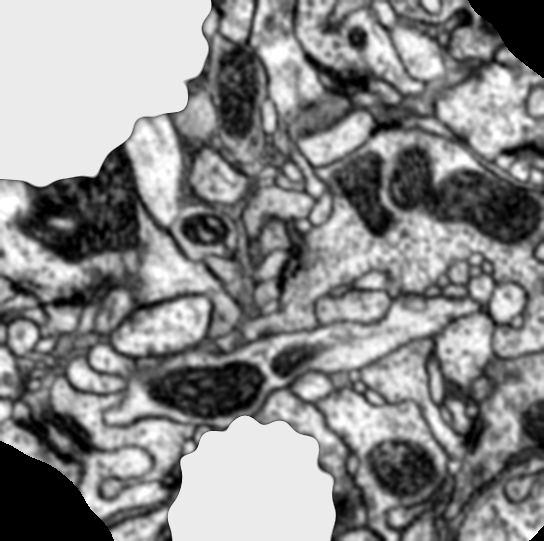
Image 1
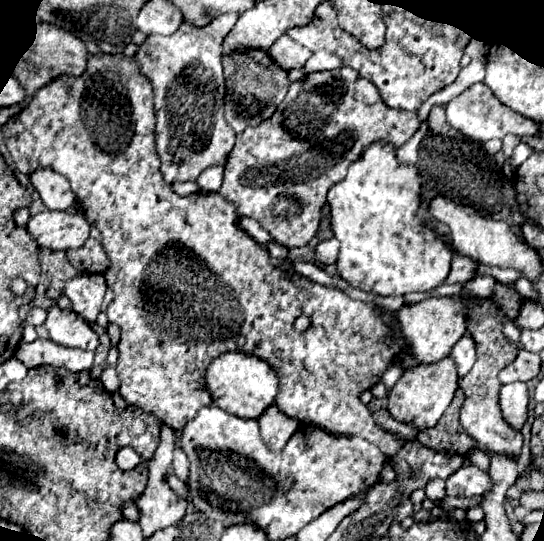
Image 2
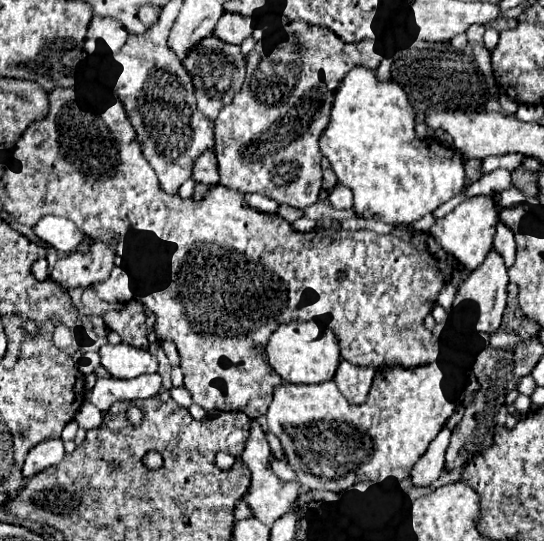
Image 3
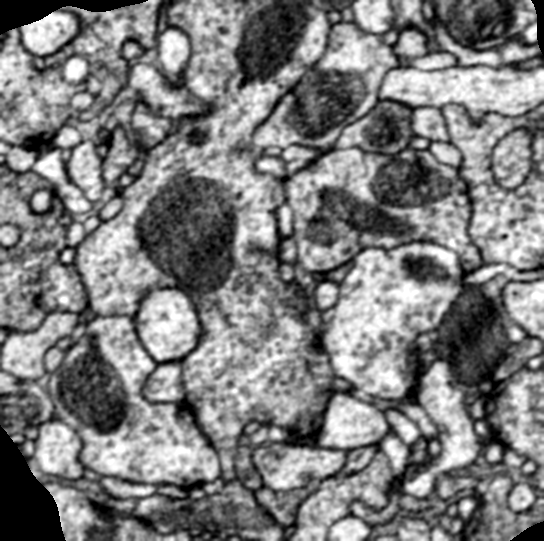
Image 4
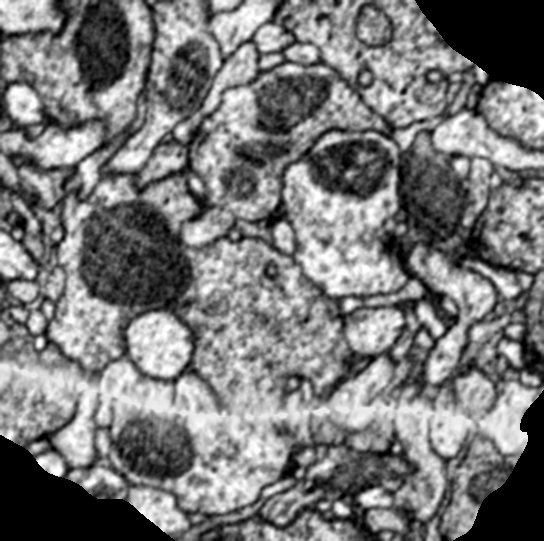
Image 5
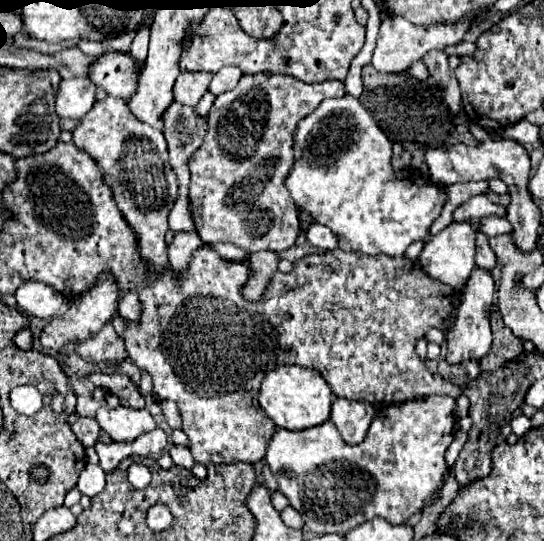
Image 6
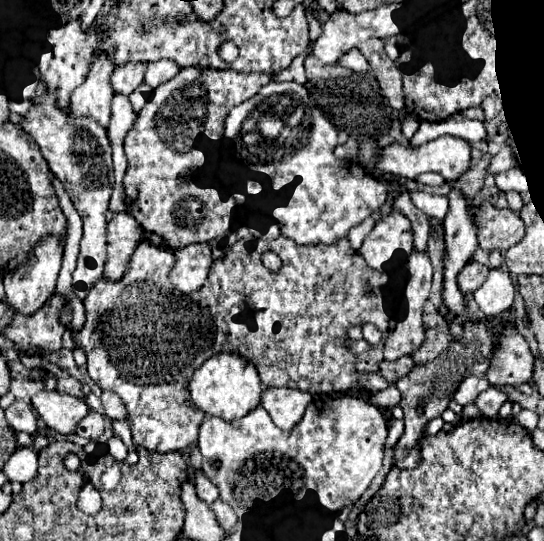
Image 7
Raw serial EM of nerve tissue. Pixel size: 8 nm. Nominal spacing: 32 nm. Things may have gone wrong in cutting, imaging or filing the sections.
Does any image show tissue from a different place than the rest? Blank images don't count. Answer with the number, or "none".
1

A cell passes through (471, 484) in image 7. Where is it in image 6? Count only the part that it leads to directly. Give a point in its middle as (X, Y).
(536, 504)

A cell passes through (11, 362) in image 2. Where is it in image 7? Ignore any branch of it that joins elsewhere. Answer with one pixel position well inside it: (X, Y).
(22, 467)

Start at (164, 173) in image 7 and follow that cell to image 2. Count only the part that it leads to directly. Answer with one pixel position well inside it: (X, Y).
(279, 173)

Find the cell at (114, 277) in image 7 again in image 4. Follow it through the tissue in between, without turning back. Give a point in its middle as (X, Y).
(273, 166)

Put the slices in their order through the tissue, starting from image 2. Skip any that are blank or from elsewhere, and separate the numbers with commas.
2, 3, 4, 6, 5, 7

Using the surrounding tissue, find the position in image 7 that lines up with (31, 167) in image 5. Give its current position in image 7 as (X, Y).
(19, 325)

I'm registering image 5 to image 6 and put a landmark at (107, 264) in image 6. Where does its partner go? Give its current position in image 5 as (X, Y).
(99, 122)

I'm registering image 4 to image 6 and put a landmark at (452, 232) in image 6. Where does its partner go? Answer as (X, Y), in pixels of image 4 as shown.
(375, 416)

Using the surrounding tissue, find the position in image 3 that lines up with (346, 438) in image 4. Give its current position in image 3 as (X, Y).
(479, 239)

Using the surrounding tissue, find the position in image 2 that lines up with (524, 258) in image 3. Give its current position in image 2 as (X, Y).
(478, 370)

